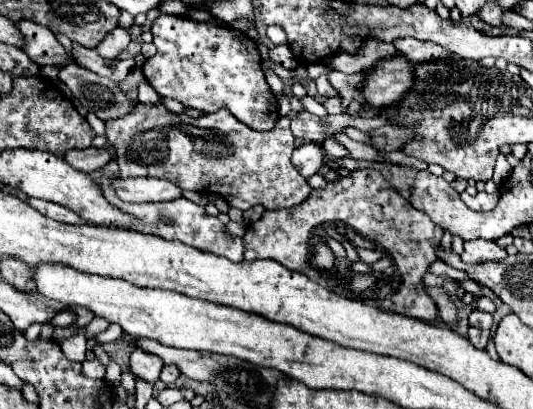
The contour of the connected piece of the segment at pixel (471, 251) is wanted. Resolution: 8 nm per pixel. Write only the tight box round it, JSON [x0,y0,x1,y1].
[461,239,507,265]

